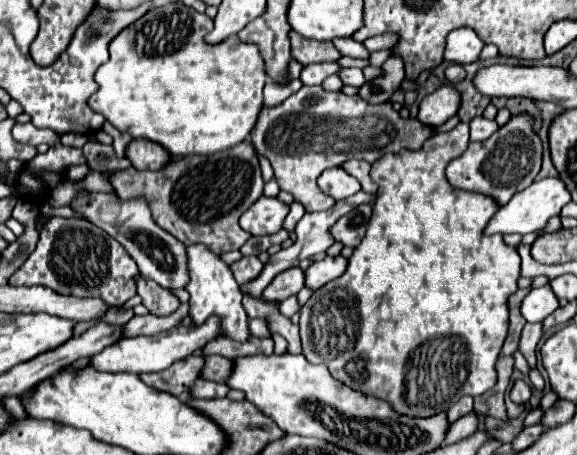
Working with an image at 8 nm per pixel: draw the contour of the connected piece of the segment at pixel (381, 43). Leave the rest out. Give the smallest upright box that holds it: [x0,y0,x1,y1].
[363,36,393,52]

